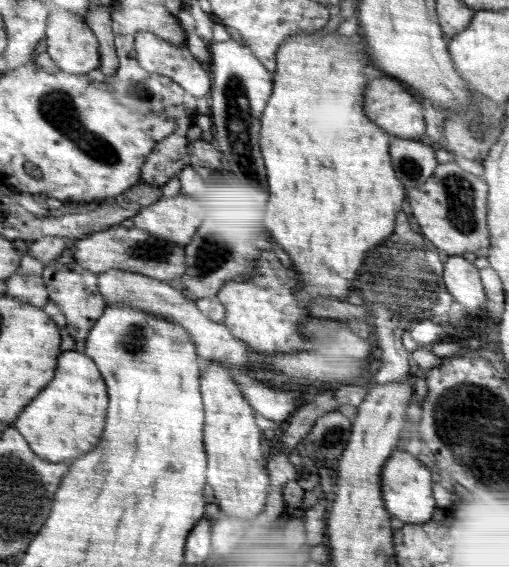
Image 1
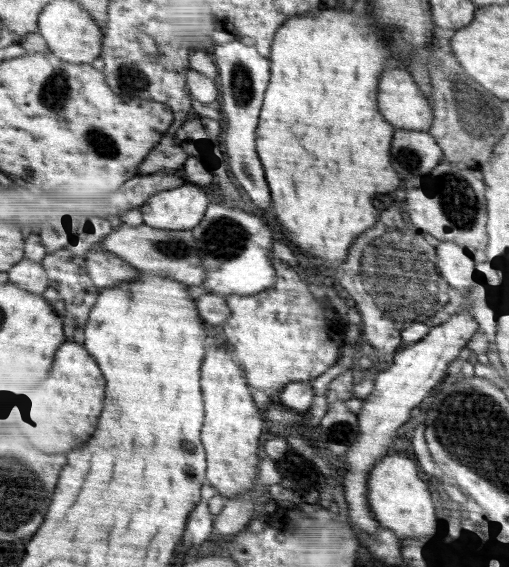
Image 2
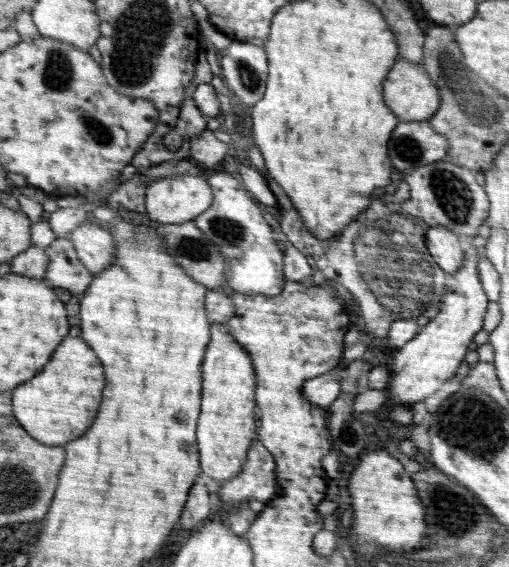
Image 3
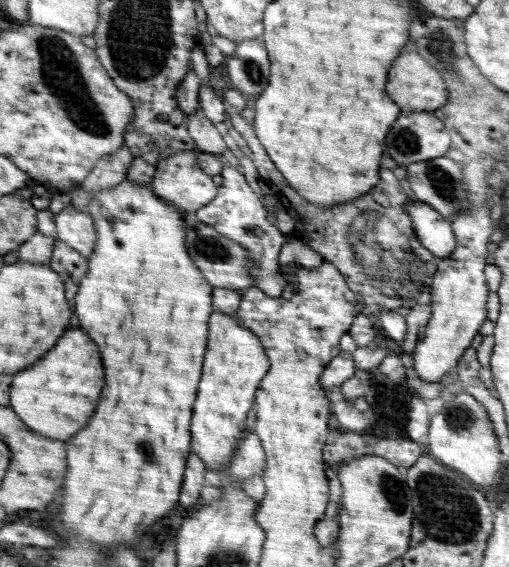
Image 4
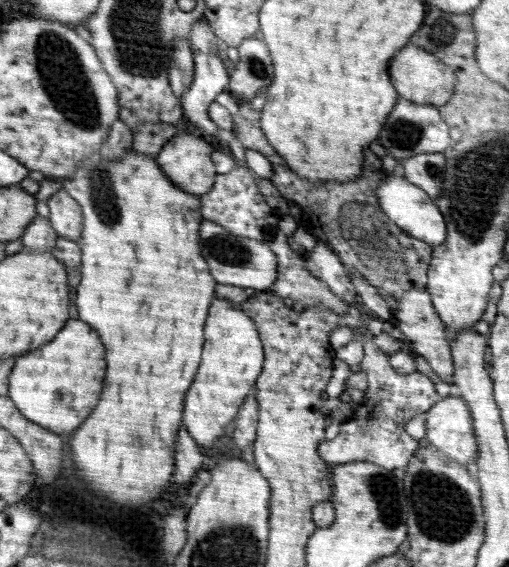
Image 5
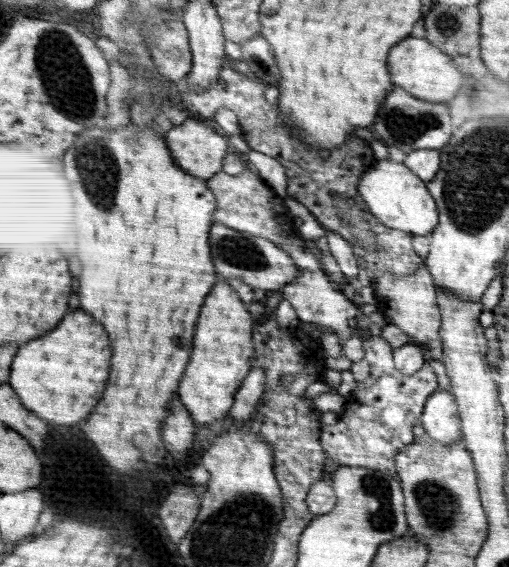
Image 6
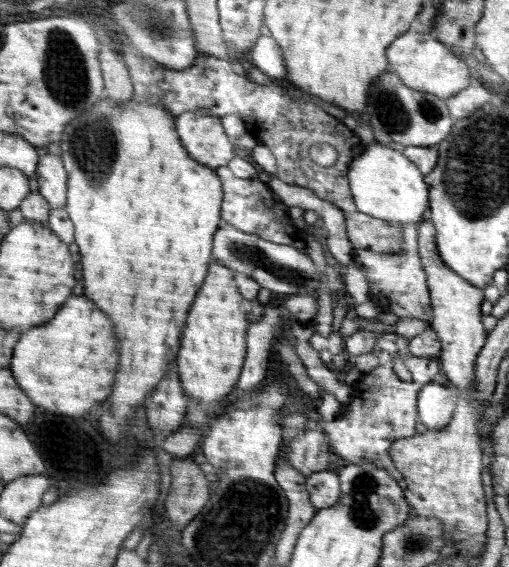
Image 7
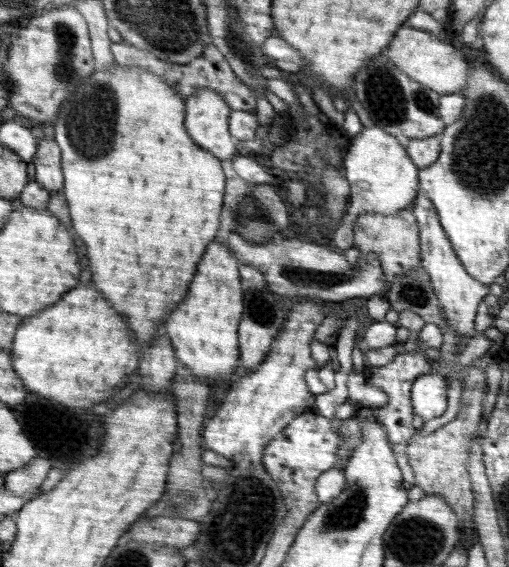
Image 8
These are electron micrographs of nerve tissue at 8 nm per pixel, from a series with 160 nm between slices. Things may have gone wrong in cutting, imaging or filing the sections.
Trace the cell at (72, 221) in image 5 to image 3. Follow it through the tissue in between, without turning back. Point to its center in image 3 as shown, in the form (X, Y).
(96, 248)

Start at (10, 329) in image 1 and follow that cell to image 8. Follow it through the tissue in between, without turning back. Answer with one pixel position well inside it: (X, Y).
(34, 264)

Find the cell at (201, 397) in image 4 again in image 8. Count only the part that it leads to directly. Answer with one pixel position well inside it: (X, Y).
(204, 329)

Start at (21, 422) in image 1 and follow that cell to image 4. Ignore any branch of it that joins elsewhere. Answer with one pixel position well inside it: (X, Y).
(58, 397)

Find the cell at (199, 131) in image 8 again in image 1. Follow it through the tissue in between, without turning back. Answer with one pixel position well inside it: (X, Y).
(177, 220)

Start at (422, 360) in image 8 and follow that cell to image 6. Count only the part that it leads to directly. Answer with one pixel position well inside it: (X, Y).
(389, 405)

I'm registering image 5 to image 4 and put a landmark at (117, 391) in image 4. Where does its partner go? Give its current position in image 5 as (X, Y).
(117, 391)

